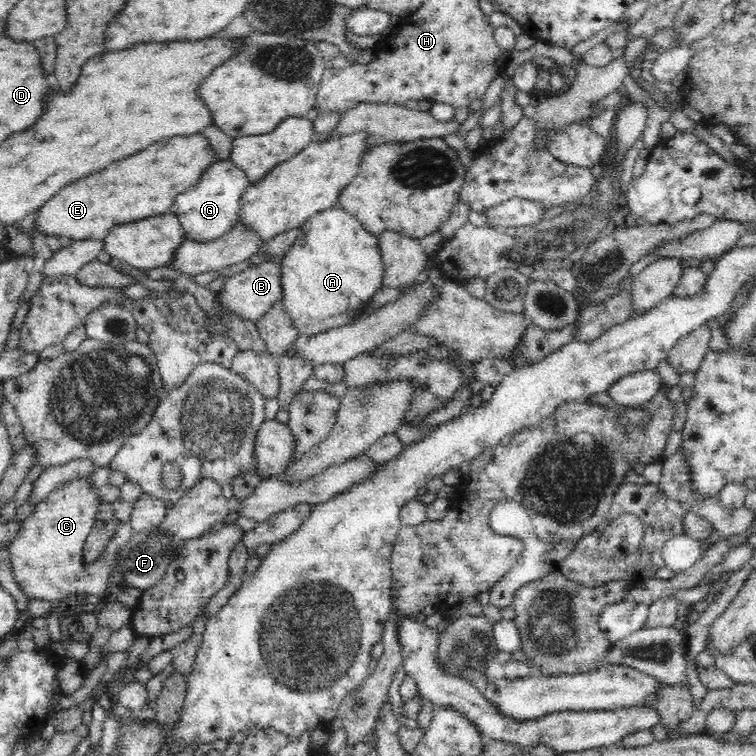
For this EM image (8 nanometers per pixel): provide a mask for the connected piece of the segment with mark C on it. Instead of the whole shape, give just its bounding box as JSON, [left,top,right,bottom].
[7,476,134,607]

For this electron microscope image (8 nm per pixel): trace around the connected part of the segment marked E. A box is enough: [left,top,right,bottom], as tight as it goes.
[34,132,218,241]

